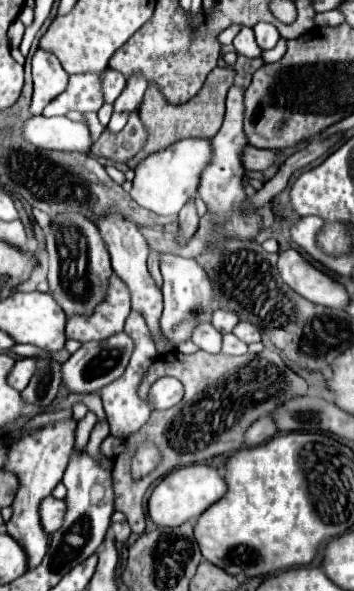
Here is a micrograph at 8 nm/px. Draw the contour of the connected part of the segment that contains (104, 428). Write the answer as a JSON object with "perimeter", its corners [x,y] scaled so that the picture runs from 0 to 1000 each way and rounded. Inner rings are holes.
{"perimeter":[[[302,711],[274,714],[274,717],[268,717],[268,724],[257,728],[257,741],[251,741],[246,761],[251,761],[251,768],[263,768],[263,772],[285,775],[285,782],[297,782],[297,788],[308,788],[308,792],[314,792],[314,778],[308,778],[308,775],[297,775],[297,772],[285,772],[285,765],[280,765],[280,751],[285,751],[302,738],[308,738],[308,717],[302,717]]]}

